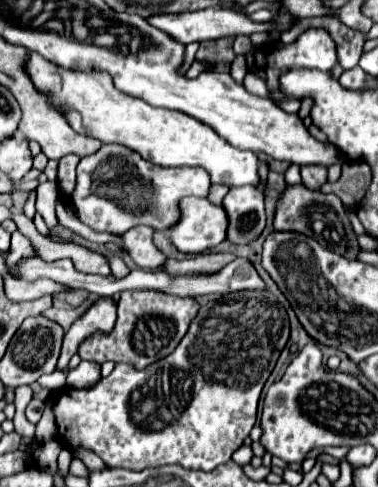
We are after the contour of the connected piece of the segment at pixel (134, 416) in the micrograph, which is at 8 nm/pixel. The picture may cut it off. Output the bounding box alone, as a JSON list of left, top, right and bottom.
[47,291,289,471]

